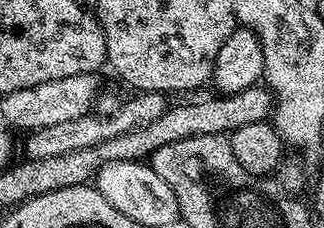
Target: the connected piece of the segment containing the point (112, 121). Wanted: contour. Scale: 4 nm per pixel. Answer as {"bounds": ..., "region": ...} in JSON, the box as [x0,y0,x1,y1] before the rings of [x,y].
{"bounds":[24,92,171,161],"region":[[[144,92],[142,95],[133,95],[128,99],[122,100],[119,111],[113,117],[99,117],[90,115],[79,119],[67,119],[67,123],[55,123],[45,125],[41,129],[34,129],[28,134],[25,141],[24,156],[30,161],[35,159],[47,159],[55,155],[67,155],[67,151],[77,151],[87,147],[95,147],[107,139],[113,139],[115,135],[123,135],[132,129],[143,127],[147,123],[155,123],[159,115],[163,115],[166,109],[170,108],[171,101],[164,93]]]}

